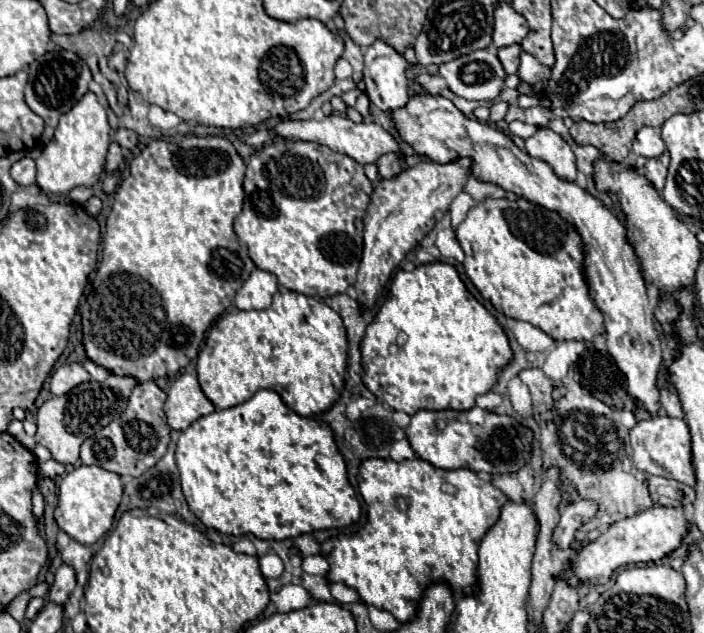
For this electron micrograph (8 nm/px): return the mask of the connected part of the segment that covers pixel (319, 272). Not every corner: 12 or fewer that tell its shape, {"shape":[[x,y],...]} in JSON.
{"shape":[[274,139],[238,239],[290,291],[356,281],[372,183],[330,147]]}

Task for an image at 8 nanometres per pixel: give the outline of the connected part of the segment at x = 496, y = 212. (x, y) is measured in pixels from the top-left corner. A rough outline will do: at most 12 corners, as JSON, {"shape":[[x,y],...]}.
{"shape":[[486,199],[456,227],[506,317],[592,343],[586,247],[556,211]]}

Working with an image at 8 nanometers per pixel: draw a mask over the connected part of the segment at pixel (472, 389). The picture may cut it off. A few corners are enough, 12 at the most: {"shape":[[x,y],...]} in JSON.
{"shape":[[450,263],[398,271],[362,379],[414,415],[468,411],[512,363]]}

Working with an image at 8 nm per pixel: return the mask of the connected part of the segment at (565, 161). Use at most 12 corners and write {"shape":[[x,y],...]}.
{"shape":[[538,127],[526,151],[558,177],[576,179],[576,157],[552,129]]}

